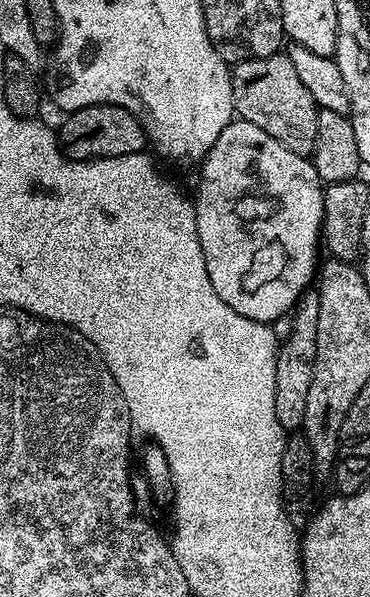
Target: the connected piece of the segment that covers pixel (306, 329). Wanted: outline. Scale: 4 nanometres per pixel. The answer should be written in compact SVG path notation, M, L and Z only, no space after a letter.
M309 289L300 294L300 299L292 308L292 328L290 335L279 344L276 353L276 368L274 369L274 413L278 413L278 421L284 426L285 432L292 433L304 426L306 413L306 397L310 393L312 380L312 363L318 353L318 301L322 298L321 292Z

